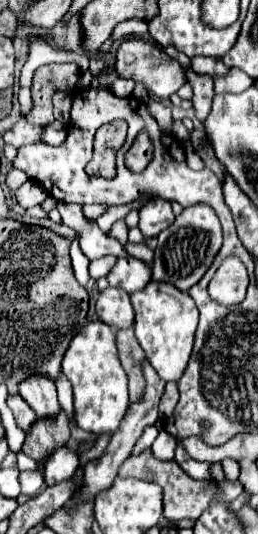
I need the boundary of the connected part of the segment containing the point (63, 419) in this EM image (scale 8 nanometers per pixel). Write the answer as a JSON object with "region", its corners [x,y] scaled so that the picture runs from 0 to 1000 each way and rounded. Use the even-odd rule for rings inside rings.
{"region":[[[244,768],[198,783],[143,783],[97,820],[89,850],[112,858],[159,858],[174,843],[221,843],[267,824],[267,783]]]}

